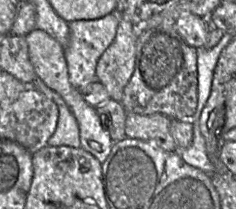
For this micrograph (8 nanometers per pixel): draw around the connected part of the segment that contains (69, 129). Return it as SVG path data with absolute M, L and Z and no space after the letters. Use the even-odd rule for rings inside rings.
M38 78L34 82L33 88L51 99L58 108L57 126L52 136L48 139L47 146L80 148L78 123L63 98Z

